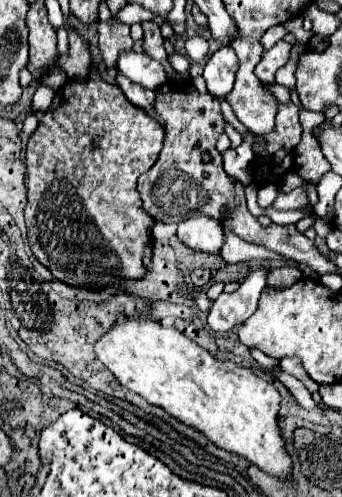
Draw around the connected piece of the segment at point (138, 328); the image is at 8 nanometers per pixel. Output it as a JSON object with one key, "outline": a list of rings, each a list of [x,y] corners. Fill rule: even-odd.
{"outline":[[[126,318],[122,324],[114,324],[96,342],[94,352],[122,386],[138,392],[148,404],[162,406],[180,422],[186,422],[188,426],[204,432],[206,438],[212,440],[216,446],[248,458],[268,474],[276,474],[280,478],[286,478],[290,474],[292,460],[284,450],[284,440],[276,424],[280,394],[268,380],[254,374],[252,368],[238,366],[234,362],[218,362],[218,358],[214,358],[206,348],[198,346],[190,338],[186,338],[180,330],[176,330],[174,326],[166,328],[156,320]]]}

